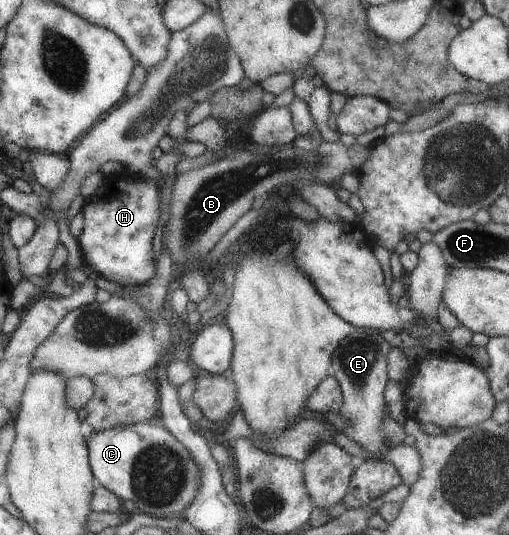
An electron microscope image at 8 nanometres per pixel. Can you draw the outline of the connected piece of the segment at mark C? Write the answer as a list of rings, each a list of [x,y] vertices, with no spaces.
[[[142,422],[98,430],[87,439],[86,449],[94,488],[103,487],[121,501],[132,501],[138,513],[173,519],[191,505],[199,489],[199,467],[165,427]]]

